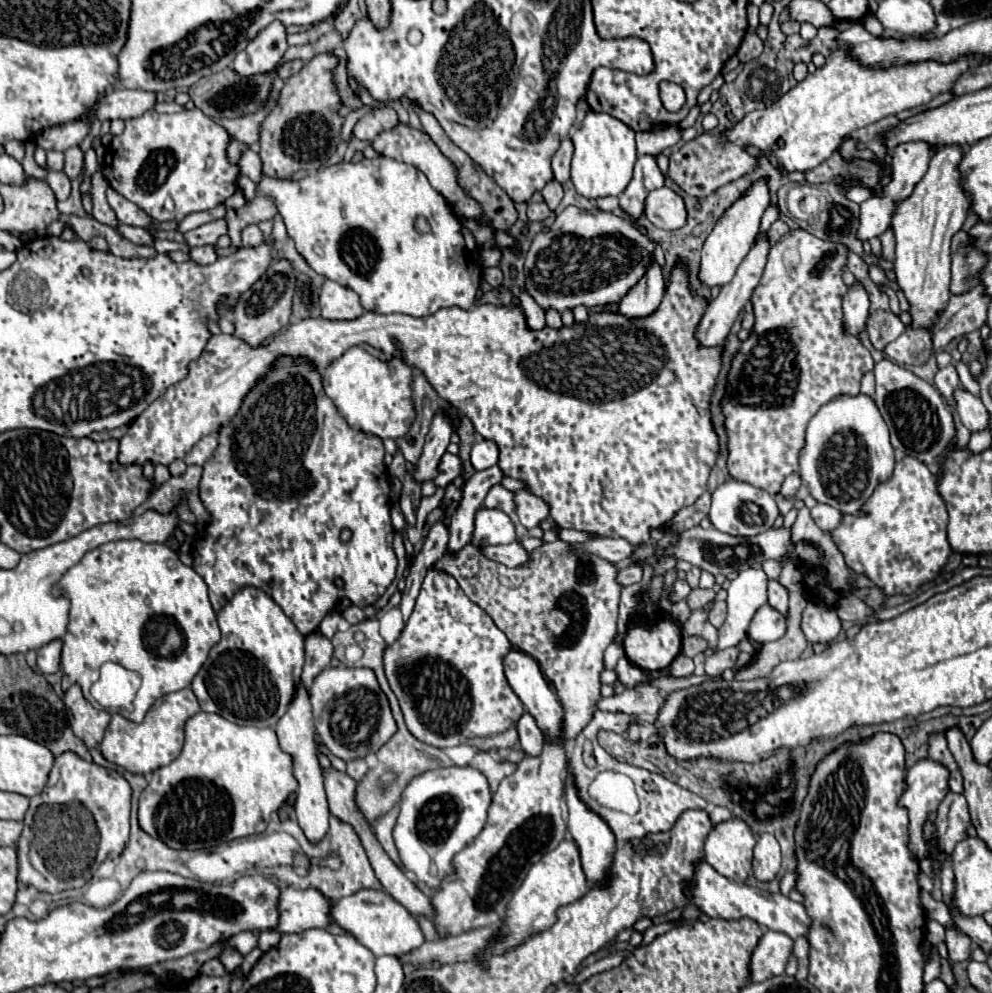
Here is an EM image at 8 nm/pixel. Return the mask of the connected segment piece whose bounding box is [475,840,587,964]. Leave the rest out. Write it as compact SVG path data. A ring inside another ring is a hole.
M563 840L555 850L547 852L537 864L531 866L527 878L523 884L515 890L511 902L505 908L505 918L497 930L495 936L489 938L487 948L483 948L477 956L475 962L485 964L491 956L505 954L507 950L513 950L521 944L525 944L533 934L539 934L547 930L551 924L555 924L555 912L561 906L567 906L587 894L587 884L585 884L585 872L581 868L579 860L579 850L573 840Z

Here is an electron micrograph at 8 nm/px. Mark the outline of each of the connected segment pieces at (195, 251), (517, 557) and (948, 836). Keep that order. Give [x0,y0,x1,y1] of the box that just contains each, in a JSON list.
[[189,246,217,264],[481,542,529,568],[935,792,971,852]]

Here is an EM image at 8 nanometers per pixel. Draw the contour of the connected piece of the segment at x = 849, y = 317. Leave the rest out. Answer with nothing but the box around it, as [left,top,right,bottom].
[843,282,869,336]

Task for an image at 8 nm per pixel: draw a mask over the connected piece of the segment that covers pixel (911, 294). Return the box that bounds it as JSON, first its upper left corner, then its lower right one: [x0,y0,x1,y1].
[885,144,971,366]

